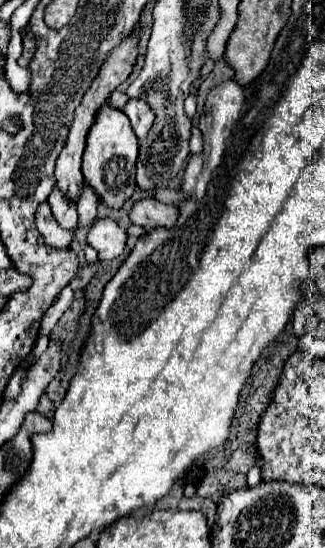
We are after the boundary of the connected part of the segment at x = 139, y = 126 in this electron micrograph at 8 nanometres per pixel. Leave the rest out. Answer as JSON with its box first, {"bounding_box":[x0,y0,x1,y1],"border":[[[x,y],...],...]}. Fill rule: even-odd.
{"bounding_box":[123,98,155,140],"border":[[[131,98],[131,100],[129,100],[129,104],[123,108],[123,112],[129,116],[131,126],[133,126],[135,134],[137,134],[137,138],[139,138],[139,140],[143,140],[143,138],[147,136],[147,132],[149,132],[151,124],[153,124],[153,118],[155,118],[155,116],[153,116],[153,112],[151,112],[151,108],[147,106],[147,102]]]}

